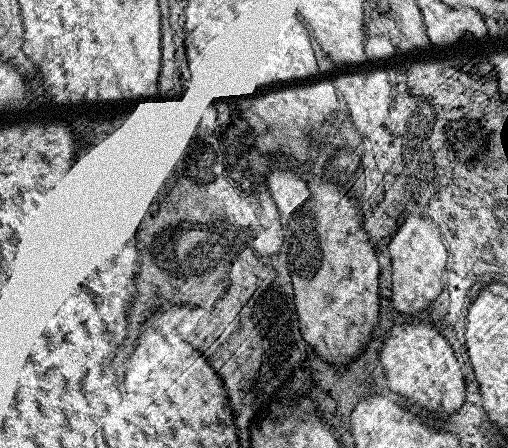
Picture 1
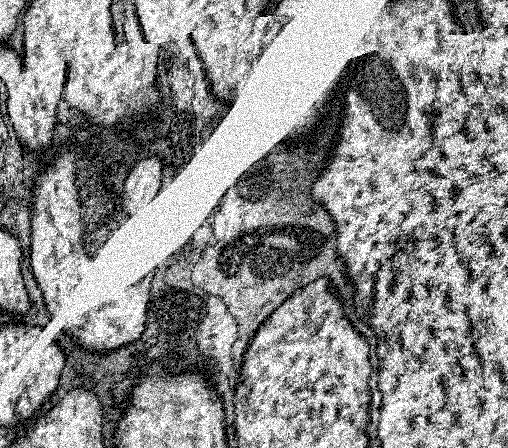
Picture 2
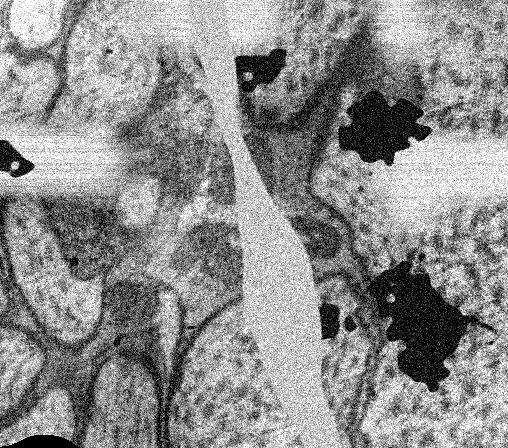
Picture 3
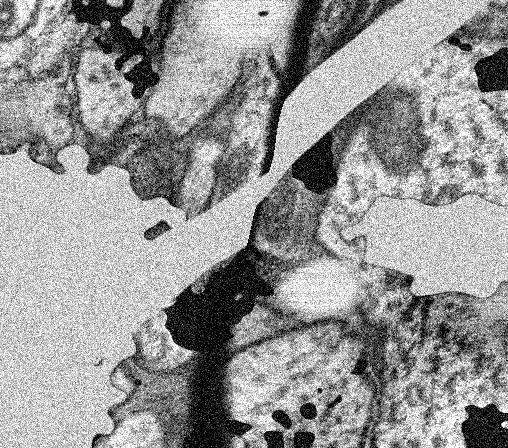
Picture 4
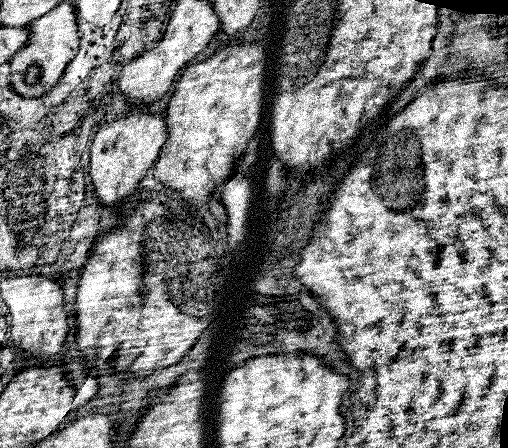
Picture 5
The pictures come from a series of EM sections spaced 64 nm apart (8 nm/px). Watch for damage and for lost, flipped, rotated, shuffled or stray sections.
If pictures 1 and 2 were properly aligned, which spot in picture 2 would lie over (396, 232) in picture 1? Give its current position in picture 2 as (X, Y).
(4, 236)

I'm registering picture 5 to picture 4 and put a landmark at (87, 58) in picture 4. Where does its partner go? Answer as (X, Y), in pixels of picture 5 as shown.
(103, 126)

